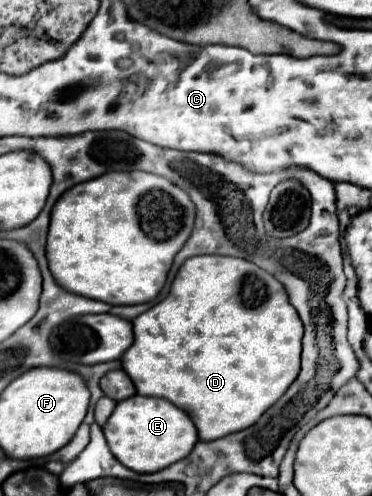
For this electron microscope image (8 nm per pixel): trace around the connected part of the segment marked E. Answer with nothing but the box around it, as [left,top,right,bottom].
[102,394,198,472]

